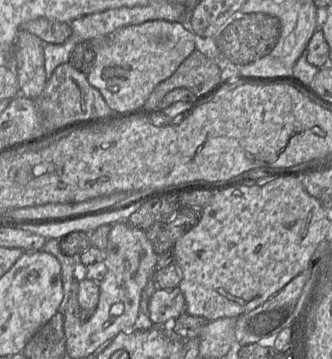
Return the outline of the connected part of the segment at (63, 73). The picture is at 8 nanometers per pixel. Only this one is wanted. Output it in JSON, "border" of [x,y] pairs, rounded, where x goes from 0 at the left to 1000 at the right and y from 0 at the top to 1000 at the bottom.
{"border":[[[208,175],[169,187],[102,284],[133,334],[133,370],[81,387],[75,398],[148,387],[196,354],[229,343],[319,337],[358,323],[331,304],[304,259],[268,234],[259,209],[220,189]]]}

